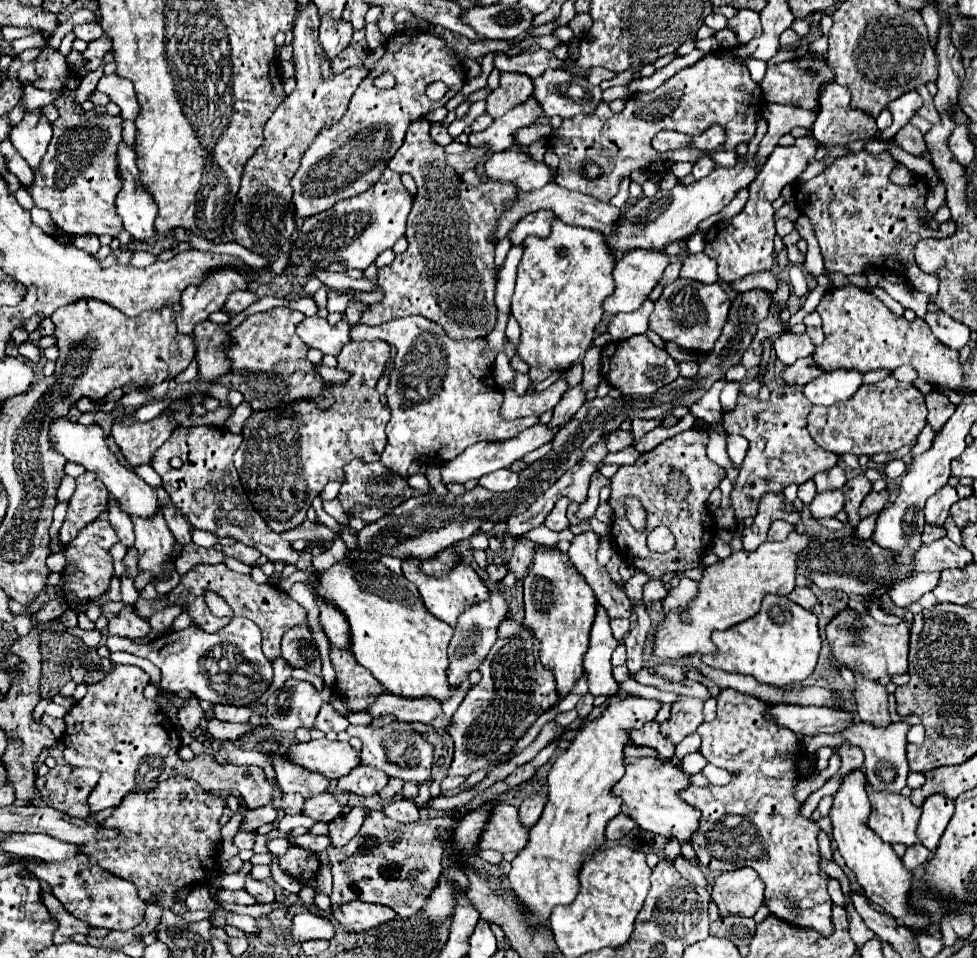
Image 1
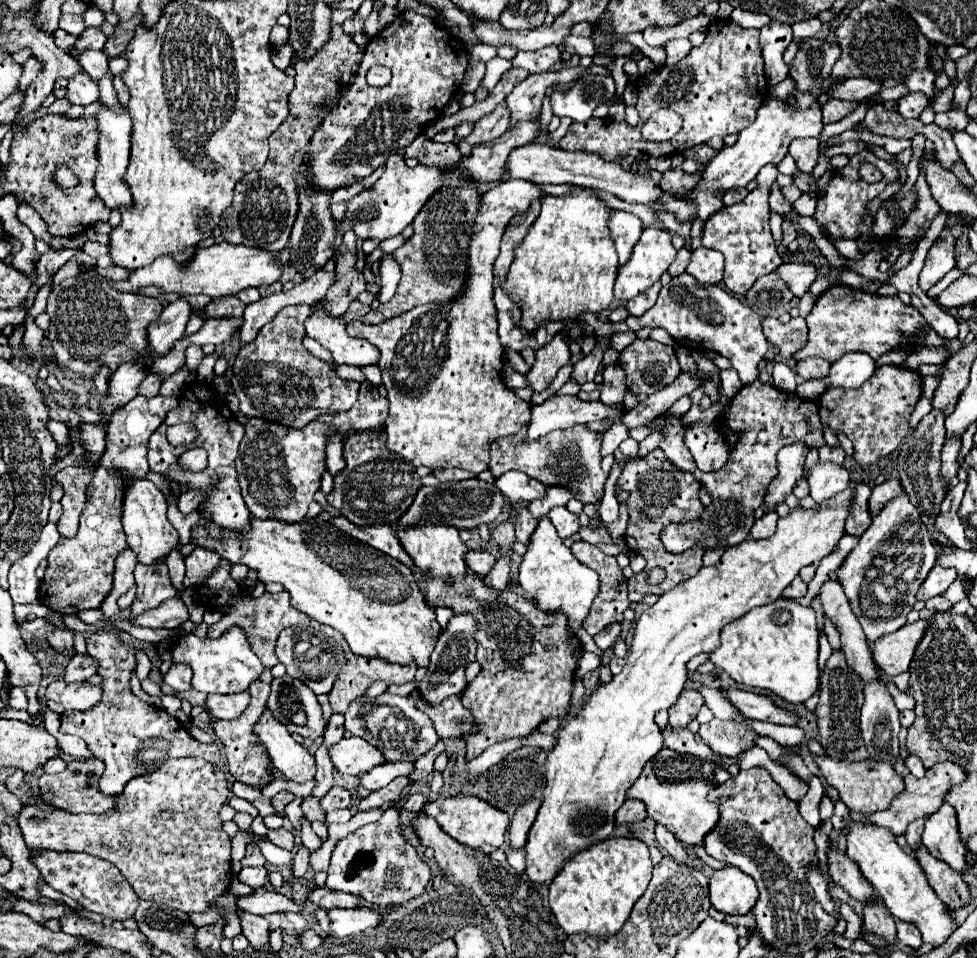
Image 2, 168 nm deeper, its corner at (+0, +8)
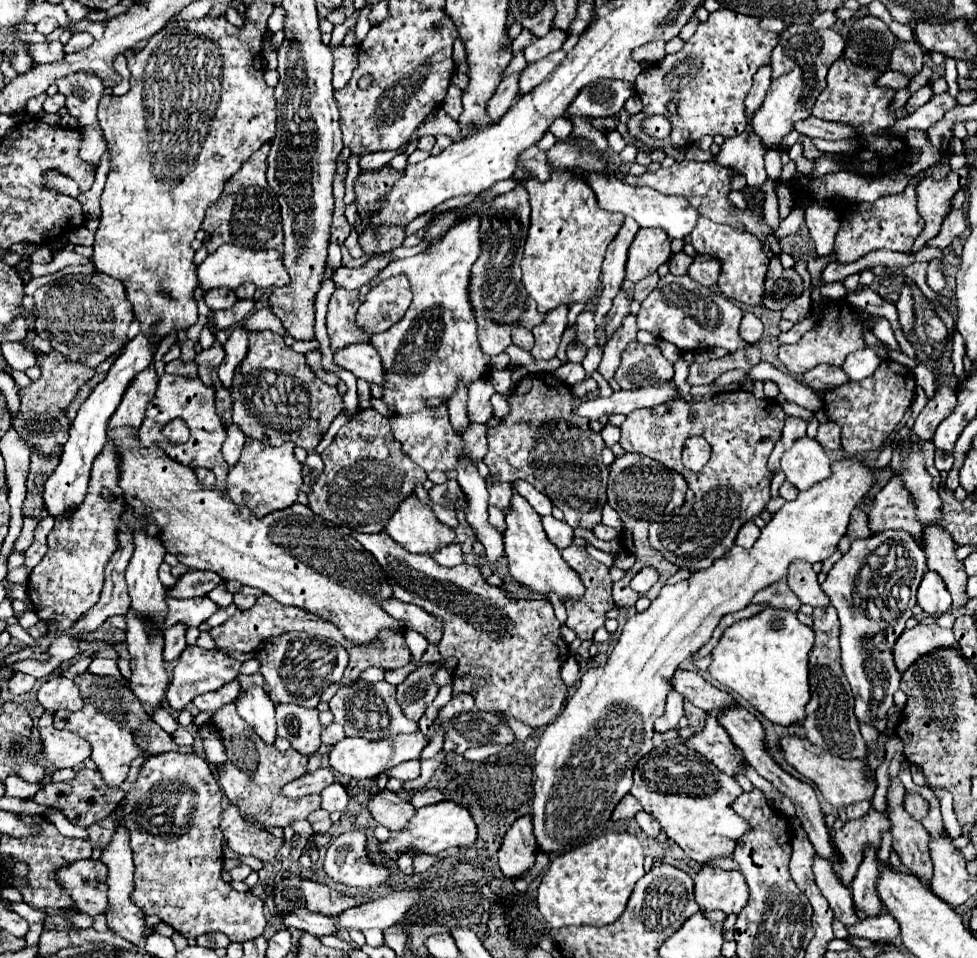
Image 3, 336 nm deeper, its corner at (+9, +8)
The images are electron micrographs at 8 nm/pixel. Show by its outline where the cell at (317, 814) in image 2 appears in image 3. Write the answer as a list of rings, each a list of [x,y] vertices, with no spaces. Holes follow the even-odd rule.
[[[322,808],[316,810],[316,812],[312,812],[312,816],[308,816],[308,822],[312,824],[312,828],[314,828],[316,834],[326,834],[330,830],[330,826],[332,826],[330,814],[324,812]]]

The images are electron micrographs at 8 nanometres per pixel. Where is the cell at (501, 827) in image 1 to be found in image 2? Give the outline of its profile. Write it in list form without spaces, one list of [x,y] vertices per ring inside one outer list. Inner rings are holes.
[[[465,794],[435,800],[425,806],[425,814],[435,818],[445,834],[449,834],[453,840],[457,840],[469,848],[475,848],[481,844],[491,844],[491,846],[499,848],[505,842],[505,832],[509,826],[509,816],[505,812],[499,812],[491,804],[483,802],[481,798],[465,796]]]

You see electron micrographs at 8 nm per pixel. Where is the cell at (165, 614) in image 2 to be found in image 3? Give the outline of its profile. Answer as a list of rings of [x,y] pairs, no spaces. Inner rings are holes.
[[[198,596],[190,600],[166,598],[166,604],[168,604],[168,616],[162,622],[164,630],[180,622],[186,626],[200,626],[208,616],[212,616],[218,610],[218,604],[214,604],[208,596]]]

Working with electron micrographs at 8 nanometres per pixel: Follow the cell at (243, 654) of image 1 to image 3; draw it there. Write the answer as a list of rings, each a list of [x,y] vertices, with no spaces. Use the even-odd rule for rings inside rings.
[[[186,646],[182,656],[176,662],[172,682],[170,682],[170,688],[166,694],[170,708],[184,710],[186,704],[194,700],[194,696],[214,692],[214,690],[222,688],[224,684],[236,680],[240,676],[240,666],[242,666],[240,660],[232,658],[230,654],[226,654],[222,650],[204,650],[200,646]]]

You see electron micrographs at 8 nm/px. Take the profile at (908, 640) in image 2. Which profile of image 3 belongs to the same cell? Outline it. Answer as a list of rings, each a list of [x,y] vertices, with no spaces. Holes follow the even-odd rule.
[[[916,624],[912,630],[904,630],[894,644],[892,656],[898,672],[904,672],[918,656],[932,652],[940,646],[956,646],[956,638],[950,630],[938,624]]]

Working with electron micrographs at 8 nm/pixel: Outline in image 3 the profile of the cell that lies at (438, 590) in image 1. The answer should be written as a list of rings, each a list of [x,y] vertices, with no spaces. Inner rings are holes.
[[[410,496],[400,504],[392,520],[386,524],[386,532],[408,552],[428,556],[456,540],[454,530],[440,524],[432,508],[416,496]]]

